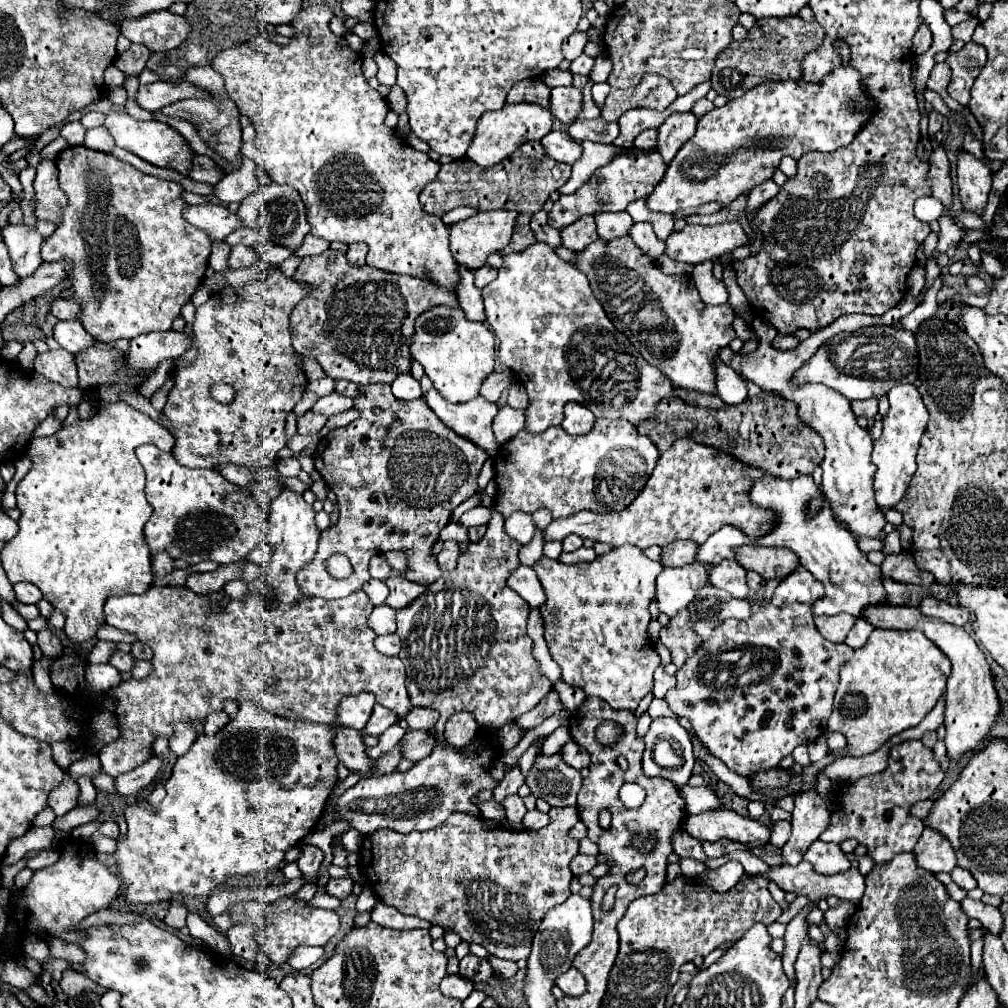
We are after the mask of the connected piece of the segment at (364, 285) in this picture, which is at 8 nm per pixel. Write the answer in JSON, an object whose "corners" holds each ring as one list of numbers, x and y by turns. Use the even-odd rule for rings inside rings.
{"corners":[[326,250,318,256,302,258,300,266,294,272,294,280,308,284,310,294,296,304,290,314,290,332,292,332,292,346,298,354,314,358,326,376,338,380,346,378,356,384,392,384,398,374,410,372,412,356,412,332,414,320,420,312,426,312,434,306,458,306,456,292,448,292,448,288,440,288,440,284,432,284,432,280,416,280,412,276,396,276,382,270,376,270,368,264,356,268,348,264,346,256,336,250]]}

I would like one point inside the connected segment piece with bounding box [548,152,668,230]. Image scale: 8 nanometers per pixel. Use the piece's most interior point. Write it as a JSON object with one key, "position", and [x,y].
{"position":[627,177]}

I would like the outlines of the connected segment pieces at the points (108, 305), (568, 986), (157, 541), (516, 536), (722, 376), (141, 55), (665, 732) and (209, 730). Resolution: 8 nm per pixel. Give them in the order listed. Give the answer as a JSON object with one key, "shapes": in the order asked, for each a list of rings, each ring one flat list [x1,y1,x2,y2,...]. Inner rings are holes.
{"shapes":[[[70,146,66,150,62,150,56,158,56,166,60,170,60,176,58,176,60,188,68,196,68,206,62,210,62,224,58,226,58,230,44,240,40,256,42,256,42,260,66,260,68,258,68,260,74,262,74,270,70,274,70,282,72,282,70,290,74,292,72,298,82,306,80,322,84,324,84,328,100,342,114,342,118,338,132,340,140,334,148,334,148,332,156,332,156,330,170,330,172,320,180,314,182,306,192,298,196,288,202,284,204,272,206,272,206,266,208,266,208,256,210,256,210,250,212,250,212,242,210,242,208,234,204,234,202,230,198,230,196,226,186,222,184,216,182,216,182,210,186,208,186,202,180,198,180,192,182,192,180,184,148,176,148,174,136,170,134,166,118,160,114,154,90,150,90,148,84,148,84,146]],[[570,968,568,972,564,972,562,976,556,978,556,986,566,994,566,996,580,996,586,992,586,980,584,976,576,970]],[[152,444,136,448,136,456,146,472,146,500,154,508,152,518,146,522,144,528,146,544,152,552,166,550,172,558,184,560,188,564,196,564,202,560,230,564,244,560,248,552,252,552,260,542,266,540,270,498,264,492,242,492,242,488,228,482,218,470,184,468,174,460,172,452,160,452]],[[514,512,506,520,504,526,506,526,506,532,510,534,510,538,520,544,528,544,536,534,536,524,534,524,532,516,524,514,524,512]],[[716,360,716,386,718,386,718,396,734,406,740,404,742,400,746,400,748,396,748,388,744,384,744,380,740,380,740,376,726,364,722,364,720,360]],[[132,44,124,54,118,54,118,56,116,56,114,66,116,66,118,70,122,70,124,74,138,76,138,74,144,70,148,58,150,58,150,50,148,50,146,46]],[[656,718,648,734,644,736,644,744,646,744,642,756,644,774,666,778,674,782,678,788,682,788,692,776,692,766,694,766,694,754,692,754,692,744,688,740,688,732,674,718]],[[212,712,206,722,204,722,204,734,216,734,218,730,222,730,228,724,228,714,226,712]]]}

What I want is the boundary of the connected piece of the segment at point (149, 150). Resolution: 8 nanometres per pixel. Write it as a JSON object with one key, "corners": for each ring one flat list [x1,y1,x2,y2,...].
{"corners":[[110,112,106,116,106,128,110,130,110,134,114,136,116,146,130,150,132,154,140,156,142,160,160,166,160,168,172,168,178,170,182,174,188,174,188,168,192,166,192,148,188,146,188,142,184,140,184,136,174,130,172,126,164,124,164,122,142,122,142,120,134,120,132,116,128,116,126,112]]}

